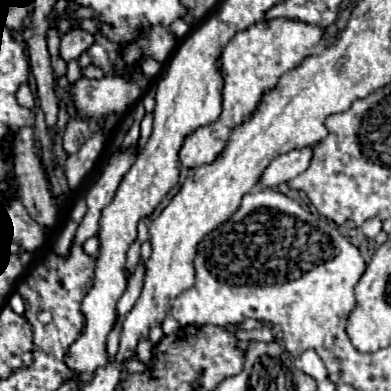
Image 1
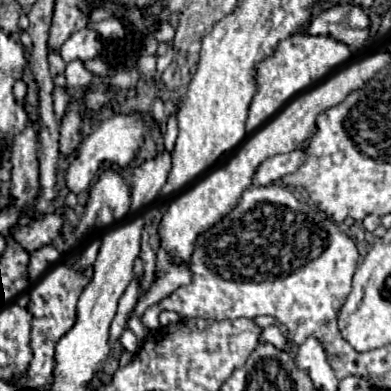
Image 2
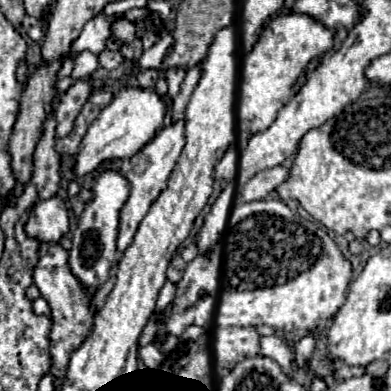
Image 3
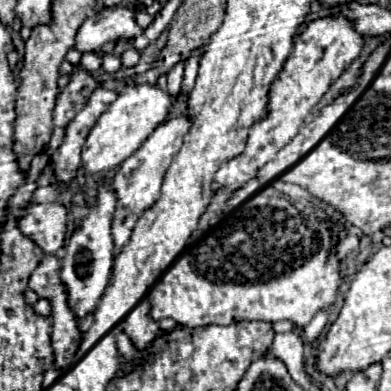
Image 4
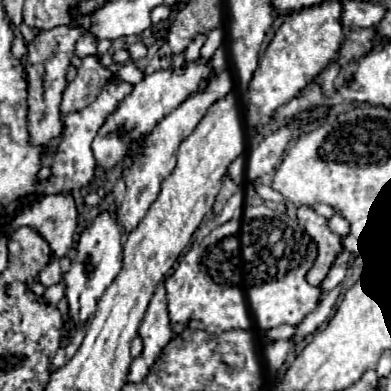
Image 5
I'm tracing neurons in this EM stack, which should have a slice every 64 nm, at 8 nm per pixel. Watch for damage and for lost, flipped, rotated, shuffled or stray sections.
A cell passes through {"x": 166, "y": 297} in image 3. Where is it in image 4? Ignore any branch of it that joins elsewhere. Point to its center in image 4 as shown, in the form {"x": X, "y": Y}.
{"x": 143, "y": 330}

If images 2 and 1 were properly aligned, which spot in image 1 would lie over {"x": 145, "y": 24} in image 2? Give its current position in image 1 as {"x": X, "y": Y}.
{"x": 148, "y": 23}

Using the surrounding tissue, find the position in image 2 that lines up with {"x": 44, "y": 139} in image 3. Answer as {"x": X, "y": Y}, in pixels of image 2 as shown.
{"x": 47, "y": 152}

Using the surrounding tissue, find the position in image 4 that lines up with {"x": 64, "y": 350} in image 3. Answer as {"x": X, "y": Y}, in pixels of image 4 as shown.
{"x": 63, "y": 357}

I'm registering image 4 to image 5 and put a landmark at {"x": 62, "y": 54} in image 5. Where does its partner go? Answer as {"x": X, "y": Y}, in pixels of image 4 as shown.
{"x": 57, "y": 57}

